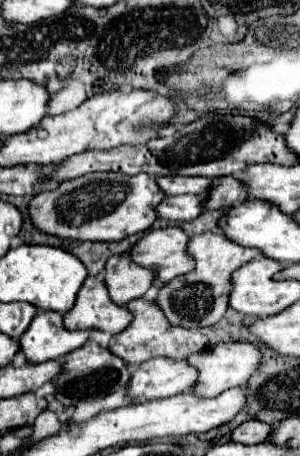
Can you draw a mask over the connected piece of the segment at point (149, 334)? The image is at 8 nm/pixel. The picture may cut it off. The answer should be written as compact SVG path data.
M134 299L126 307L130 307L134 319L122 333L118 333L110 339L108 349L114 355L122 357L130 367L136 367L136 365L152 359L152 357L158 357L158 355L166 355L172 359L186 359L190 353L200 353L208 347L206 335L184 329L184 327L170 327L170 321L162 315L162 309L154 301Z

